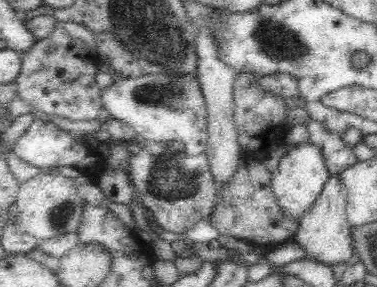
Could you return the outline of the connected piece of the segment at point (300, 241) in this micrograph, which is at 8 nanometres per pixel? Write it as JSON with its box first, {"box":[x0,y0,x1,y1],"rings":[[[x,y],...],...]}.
{"box":[292,174,354,266],"rings":[[[330,174],[321,194],[298,220],[299,228],[297,228],[292,240],[304,250],[307,259],[323,262],[329,266],[338,262],[350,263],[354,250],[352,247],[352,229],[346,215],[347,193],[347,189],[343,187],[339,177],[336,174]]]}

